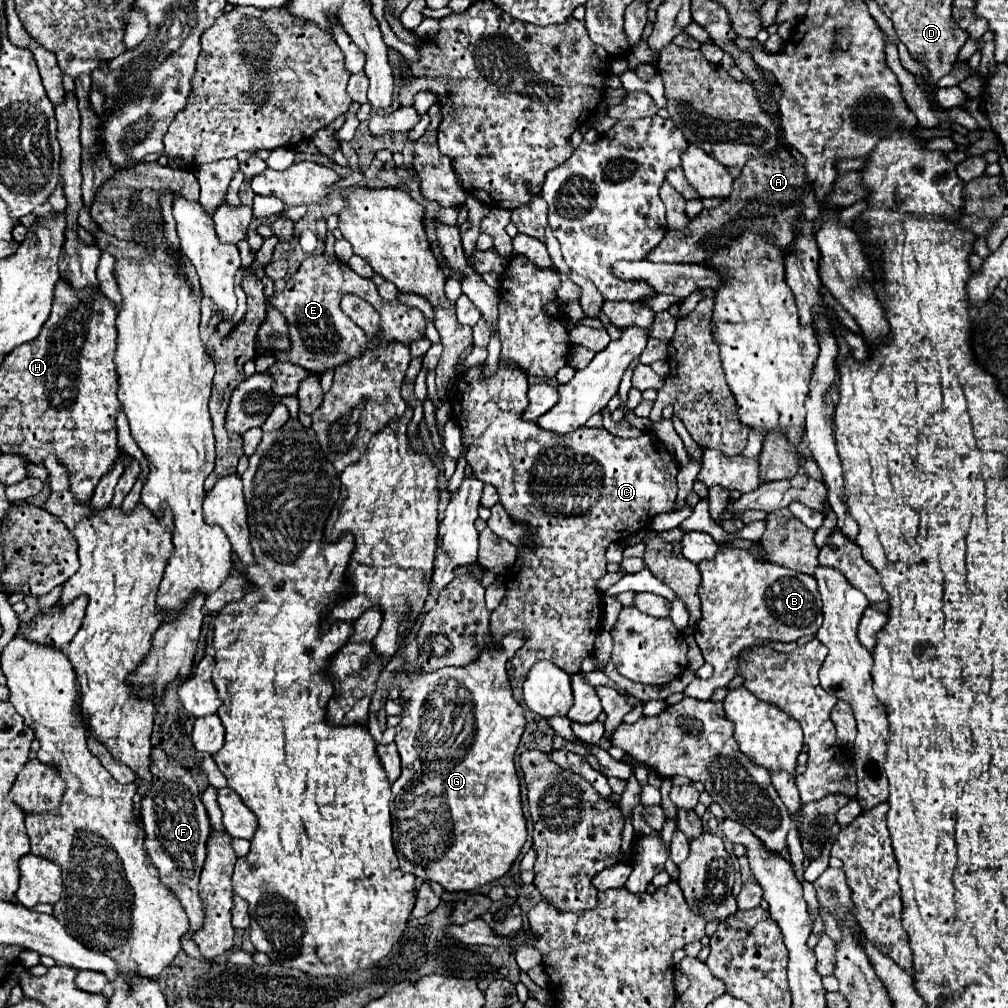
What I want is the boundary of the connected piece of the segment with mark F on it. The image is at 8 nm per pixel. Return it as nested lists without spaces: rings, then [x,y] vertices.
[[[167,755],[151,757],[151,773],[153,773],[153,785],[149,793],[143,797],[143,805],[141,805],[141,819],[143,819],[143,829],[145,829],[143,845],[151,857],[151,863],[161,875],[161,883],[179,899],[181,907],[185,909],[189,917],[191,929],[183,937],[183,945],[181,945],[183,951],[189,957],[213,964],[215,963],[213,960],[203,959],[199,955],[199,949],[191,941],[193,931],[197,931],[203,923],[203,907],[201,907],[201,899],[197,893],[197,885],[199,885],[199,873],[203,869],[203,861],[207,855],[205,851],[207,839],[211,835],[207,811],[201,803],[199,789],[191,773],[179,767],[175,759]]]

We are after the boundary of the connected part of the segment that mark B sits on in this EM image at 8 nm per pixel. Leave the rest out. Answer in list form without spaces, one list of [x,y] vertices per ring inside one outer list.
[[[745,549],[717,551],[715,559],[699,563],[699,571],[703,575],[703,583],[699,589],[703,617],[695,627],[695,641],[701,647],[705,661],[715,667],[715,673],[707,681],[691,681],[685,687],[685,695],[689,697],[709,699],[717,687],[725,687],[735,677],[737,657],[743,649],[753,645],[763,645],[765,641],[797,641],[799,637],[815,635],[821,627],[823,621],[821,599],[813,575],[791,571],[787,567],[773,565],[769,561],[759,561],[753,555],[747,555]]]

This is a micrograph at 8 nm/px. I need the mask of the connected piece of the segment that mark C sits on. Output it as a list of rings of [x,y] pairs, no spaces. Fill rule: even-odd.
[[[501,363],[499,365],[499,371],[495,377],[489,377],[489,379],[483,379],[481,377],[481,369],[483,367],[473,367],[467,371],[467,375],[463,375],[455,387],[453,387],[453,393],[451,393],[451,407],[453,407],[453,415],[457,417],[461,429],[463,429],[463,445],[467,445],[467,461],[469,465],[473,467],[475,471],[475,477],[483,479],[483,483],[489,483],[489,485],[495,485],[497,493],[499,493],[499,501],[501,505],[507,509],[507,513],[511,515],[511,519],[515,519],[515,523],[525,523],[525,527],[531,531],[531,539],[527,539],[527,543],[519,545],[517,547],[517,561],[513,565],[513,571],[511,571],[511,579],[507,581],[507,587],[505,587],[505,597],[503,601],[499,603],[499,607],[491,613],[491,641],[495,647],[499,647],[499,641],[511,633],[511,631],[519,631],[525,635],[525,645],[515,653],[515,657],[507,663],[507,675],[509,675],[509,685],[513,689],[513,697],[523,703],[523,683],[525,683],[525,677],[527,677],[527,671],[531,671],[531,667],[539,661],[539,659],[545,659],[545,657],[551,657],[551,661],[555,665],[559,665],[563,671],[567,671],[569,675],[575,675],[581,671],[581,661],[585,657],[589,657],[593,653],[593,645],[595,645],[595,637],[597,633],[601,631],[601,593],[597,591],[597,579],[605,575],[605,551],[609,547],[609,543],[613,541],[627,541],[627,535],[631,533],[639,533],[643,531],[651,519],[659,513],[669,513],[669,511],[675,511],[677,503],[677,463],[675,459],[671,457],[671,453],[659,443],[657,437],[649,433],[643,433],[641,437],[637,439],[623,439],[623,437],[615,437],[611,435],[607,429],[593,429],[593,427],[579,427],[577,431],[573,431],[571,435],[555,435],[553,431],[547,431],[547,429],[539,429],[535,421],[525,421],[523,419],[523,413],[529,405],[529,399],[527,399],[527,375],[519,369],[519,367],[513,367],[513,365],[505,365]]]

